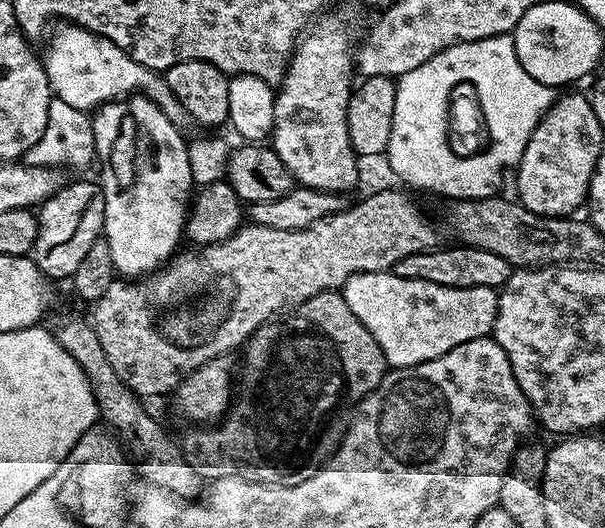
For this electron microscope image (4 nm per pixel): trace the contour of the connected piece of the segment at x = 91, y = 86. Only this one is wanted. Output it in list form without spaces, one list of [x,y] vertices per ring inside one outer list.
[[[72,24],[58,26],[61,27],[54,32],[49,47],[45,54],[43,53],[43,61],[49,86],[59,100],[71,104],[72,108],[93,112],[104,102],[143,94],[172,122],[181,124],[184,123],[183,120],[186,121],[184,108],[179,104],[179,100],[175,100],[171,88],[158,71],[131,60],[131,56],[127,56],[123,48],[119,48],[111,40],[92,34],[90,30]]]

